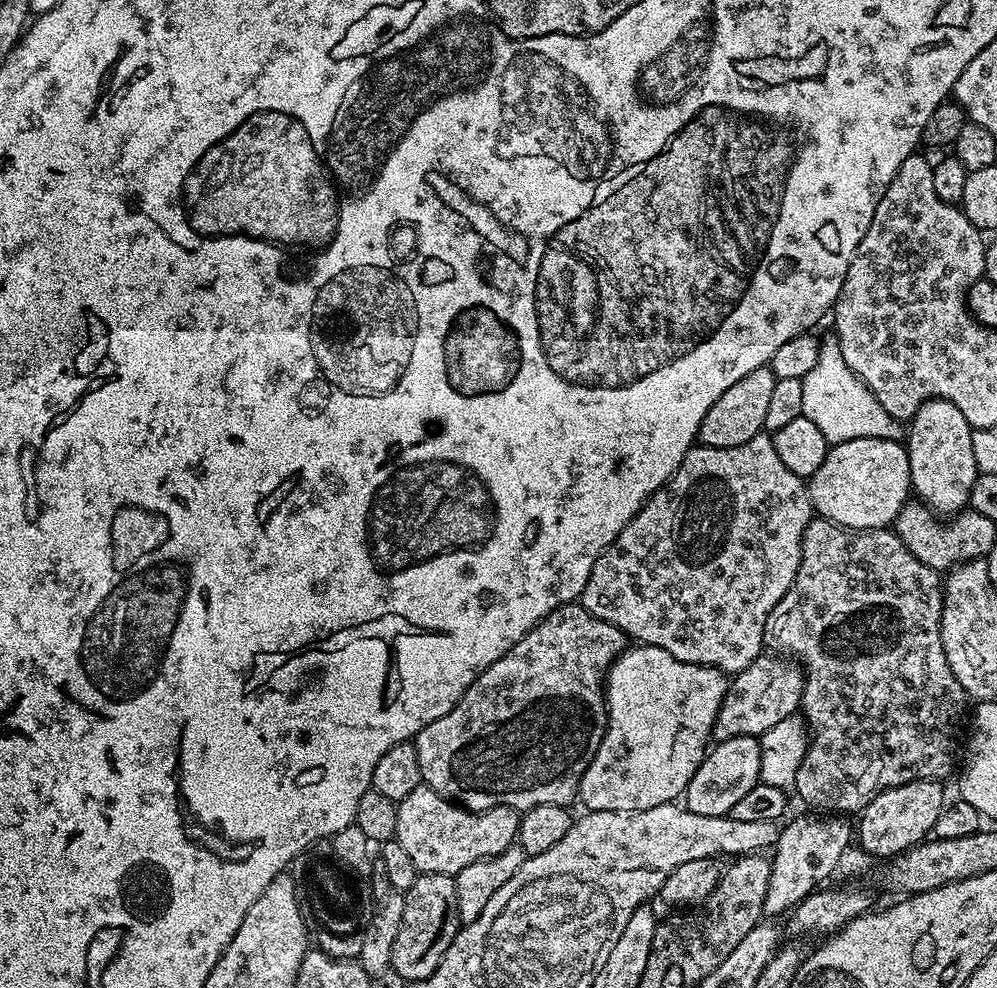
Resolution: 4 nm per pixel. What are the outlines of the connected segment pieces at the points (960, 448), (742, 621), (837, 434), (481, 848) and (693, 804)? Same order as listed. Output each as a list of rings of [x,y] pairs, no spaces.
[[[927,400],[916,408],[907,425],[906,447],[912,475],[912,492],[933,513],[955,514],[968,504],[968,494],[978,475],[973,431],[970,422],[966,422],[966,414],[962,414],[962,410],[958,410],[958,406],[949,400]]]
[[[761,434],[750,438],[750,442],[742,446],[729,448],[693,446],[686,458],[682,458],[680,469],[641,506],[630,522],[626,522],[622,534],[618,534],[618,538],[614,538],[614,542],[610,542],[607,550],[596,559],[578,603],[590,614],[618,626],[626,636],[641,645],[666,650],[682,662],[719,668],[725,674],[741,672],[765,651],[766,618],[770,618],[770,610],[778,606],[782,594],[786,594],[786,590],[790,590],[796,580],[802,558],[802,534],[813,519],[812,499],[805,477],[794,474],[794,470],[789,470],[786,462],[778,458],[778,450],[774,450],[771,435]]]
[[[832,334],[823,337],[818,363],[802,380],[802,410],[803,416],[810,418],[810,422],[814,422],[814,426],[826,434],[829,445],[841,444],[854,438],[900,440],[902,436],[901,421],[882,410],[882,402],[878,402],[878,398],[874,398],[858,374],[846,366],[840,345]]]
[[[421,786],[406,794],[396,805],[398,822],[395,840],[410,854],[417,873],[446,874],[455,876],[466,870],[470,862],[502,854],[510,845],[517,843],[520,834],[521,813],[514,808],[499,804],[485,812],[473,812],[446,796],[439,796],[433,788]]]
[[[735,736],[726,740],[716,740],[709,747],[704,761],[694,770],[694,778],[690,778],[688,789],[682,797],[683,807],[689,808],[694,814],[706,814],[707,816],[726,816],[732,811],[732,807],[742,799],[745,794],[750,794],[756,784],[761,783],[760,771],[762,770],[762,750],[760,742],[754,736]]]

